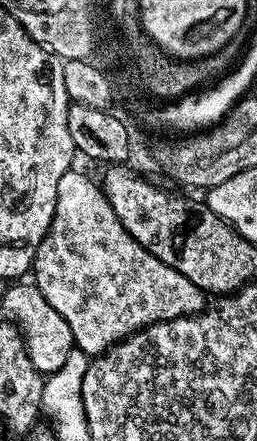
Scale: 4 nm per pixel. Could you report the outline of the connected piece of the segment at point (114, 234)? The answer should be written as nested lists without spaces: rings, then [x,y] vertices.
[[[69,170],[58,181],[58,198],[54,206],[54,218],[44,241],[36,251],[34,283],[38,291],[66,318],[70,326],[72,343],[89,358],[101,356],[128,336],[141,332],[151,324],[163,320],[177,320],[183,316],[195,316],[206,307],[206,294],[186,274],[178,274],[174,266],[166,266],[150,250],[143,248],[133,238],[126,226],[118,222],[110,202],[104,196],[103,187],[96,184],[84,172]]]

